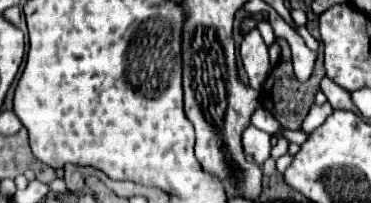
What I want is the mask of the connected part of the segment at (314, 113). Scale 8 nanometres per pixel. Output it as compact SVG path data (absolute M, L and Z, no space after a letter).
M325 102L325 104L313 104L313 108L311 108L311 112L309 112L309 116L305 118L305 122L303 122L303 130L305 132L313 132L315 128L319 128L323 122L325 122L325 118L329 116L333 112L333 108L329 108L329 102Z

